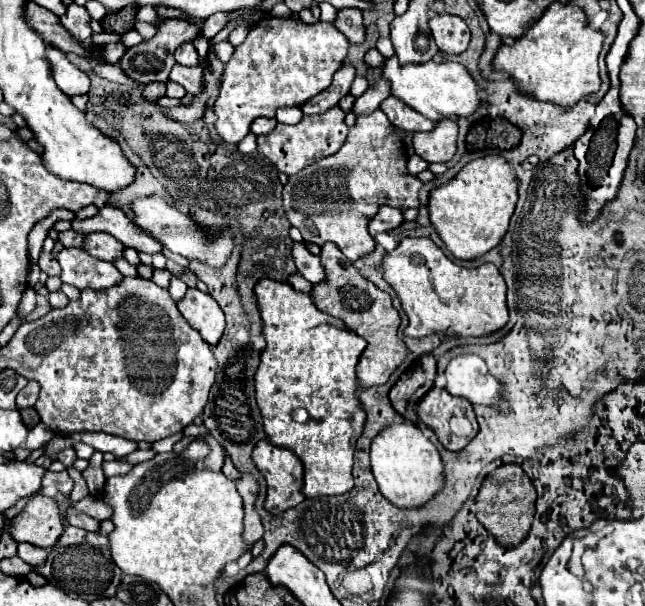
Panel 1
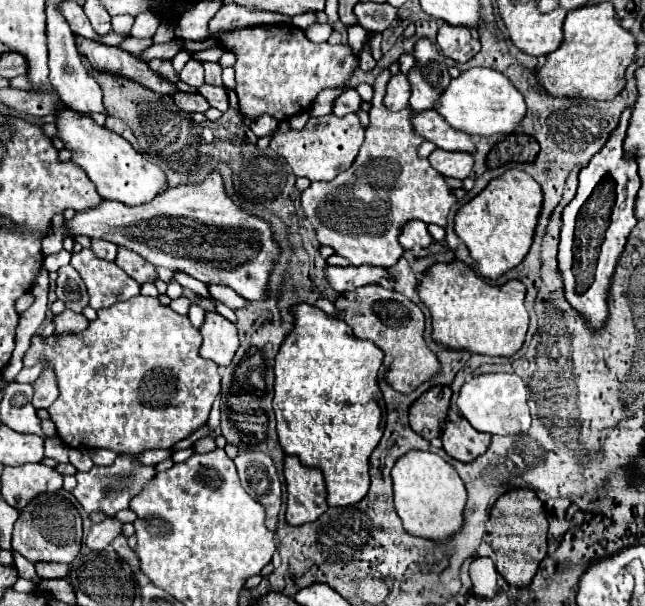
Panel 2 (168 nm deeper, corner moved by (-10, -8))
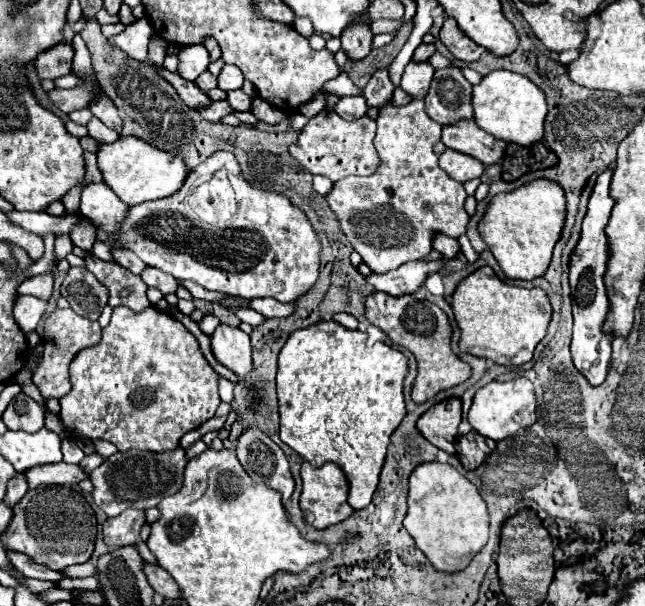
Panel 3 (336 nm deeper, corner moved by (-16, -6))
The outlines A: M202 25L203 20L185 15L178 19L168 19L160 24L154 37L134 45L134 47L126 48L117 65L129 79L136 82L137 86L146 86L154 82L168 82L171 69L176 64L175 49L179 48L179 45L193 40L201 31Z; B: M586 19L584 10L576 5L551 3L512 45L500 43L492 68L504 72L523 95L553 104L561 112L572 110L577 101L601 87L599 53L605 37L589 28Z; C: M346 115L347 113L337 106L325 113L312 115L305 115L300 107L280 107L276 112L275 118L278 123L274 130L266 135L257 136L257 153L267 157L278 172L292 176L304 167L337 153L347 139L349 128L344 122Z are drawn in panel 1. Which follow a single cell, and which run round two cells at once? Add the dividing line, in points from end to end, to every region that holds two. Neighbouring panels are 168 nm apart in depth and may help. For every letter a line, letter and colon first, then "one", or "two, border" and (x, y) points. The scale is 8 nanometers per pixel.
A: one
B: one
C: two, border (304, 113), (298, 122), (278, 122)

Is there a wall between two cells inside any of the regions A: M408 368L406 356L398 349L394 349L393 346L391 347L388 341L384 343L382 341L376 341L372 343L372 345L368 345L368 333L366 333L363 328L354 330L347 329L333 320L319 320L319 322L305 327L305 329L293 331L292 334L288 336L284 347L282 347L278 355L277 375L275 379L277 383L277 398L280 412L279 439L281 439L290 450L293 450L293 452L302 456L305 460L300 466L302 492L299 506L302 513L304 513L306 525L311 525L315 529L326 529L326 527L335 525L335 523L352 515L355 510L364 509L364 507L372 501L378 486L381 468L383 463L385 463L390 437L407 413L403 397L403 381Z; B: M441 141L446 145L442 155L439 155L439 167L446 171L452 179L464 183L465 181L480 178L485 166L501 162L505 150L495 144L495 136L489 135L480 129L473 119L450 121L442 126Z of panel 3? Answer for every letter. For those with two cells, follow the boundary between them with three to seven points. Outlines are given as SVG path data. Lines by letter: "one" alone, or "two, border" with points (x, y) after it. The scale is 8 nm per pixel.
A: two, border (305, 460), (318, 466), (326, 461), (334, 462), (347, 481), (346, 501), (355, 509)
B: two, border (447, 148), (469, 154), (485, 165)

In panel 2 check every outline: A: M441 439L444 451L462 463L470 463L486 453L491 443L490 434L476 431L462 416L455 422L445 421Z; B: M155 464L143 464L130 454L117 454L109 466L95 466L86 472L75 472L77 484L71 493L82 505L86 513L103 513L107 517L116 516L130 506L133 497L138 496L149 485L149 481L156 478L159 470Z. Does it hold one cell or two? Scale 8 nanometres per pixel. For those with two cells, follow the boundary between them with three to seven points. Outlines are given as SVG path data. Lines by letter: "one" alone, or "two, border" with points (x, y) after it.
A: one
B: one

